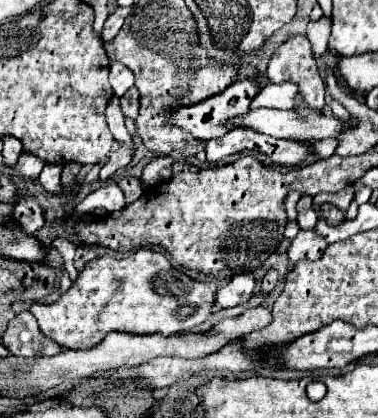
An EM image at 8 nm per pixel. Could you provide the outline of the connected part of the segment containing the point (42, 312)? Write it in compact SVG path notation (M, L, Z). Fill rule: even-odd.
M137 250L127 258L111 258L101 256L85 266L79 274L77 282L63 294L57 302L49 306L31 306L31 314L35 314L39 328L45 336L61 344L63 348L93 348L97 346L109 332L127 332L127 334L183 334L191 332L191 328L203 324L213 314L217 284L215 282L199 282L189 278L171 266L171 262L153 250Z

